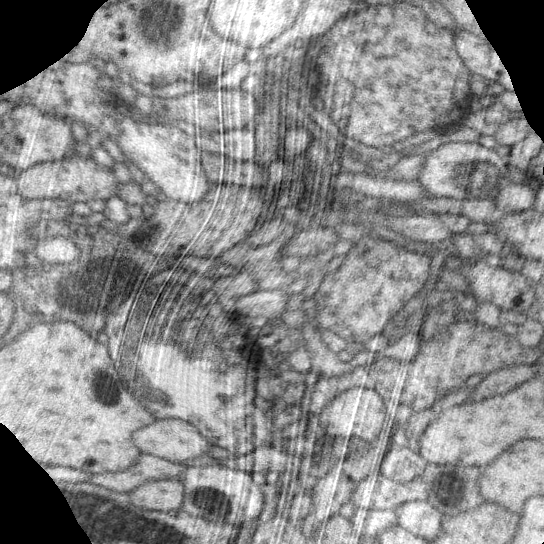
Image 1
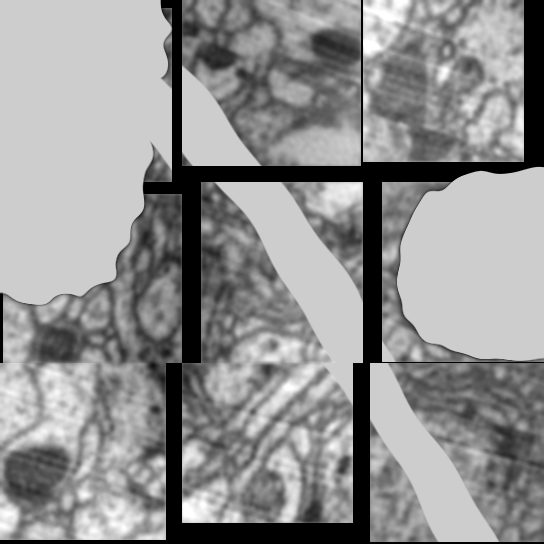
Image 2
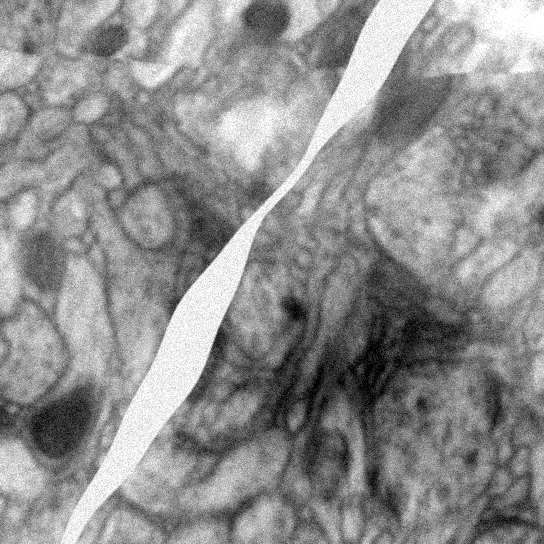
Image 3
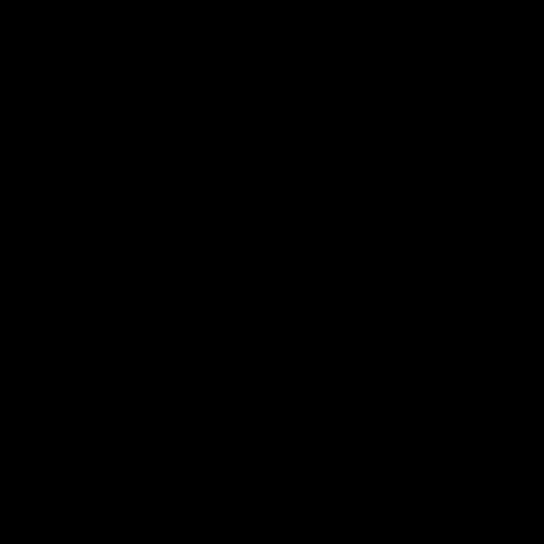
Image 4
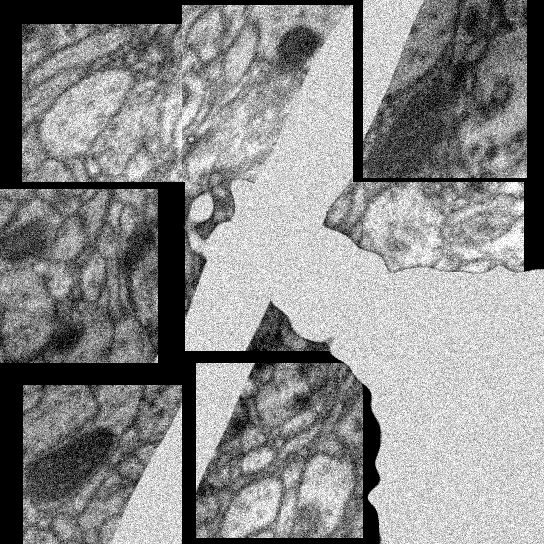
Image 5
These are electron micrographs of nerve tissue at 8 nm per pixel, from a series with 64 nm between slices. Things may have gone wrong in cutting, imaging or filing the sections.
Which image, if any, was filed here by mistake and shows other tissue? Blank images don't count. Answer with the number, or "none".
none

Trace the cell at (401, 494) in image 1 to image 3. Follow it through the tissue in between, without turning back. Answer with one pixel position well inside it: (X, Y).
(64, 163)

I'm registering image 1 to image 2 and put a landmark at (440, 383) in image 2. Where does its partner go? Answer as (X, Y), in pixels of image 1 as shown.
(316, 139)

